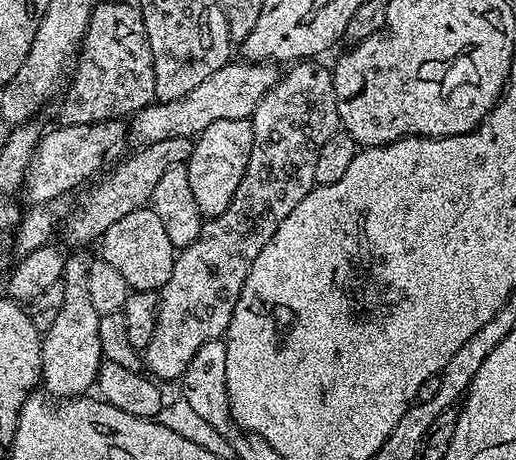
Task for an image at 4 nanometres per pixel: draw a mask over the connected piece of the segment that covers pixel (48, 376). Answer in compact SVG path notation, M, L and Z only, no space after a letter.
M74 250L66 257L60 281L64 286L64 303L42 338L40 384L43 389L47 388L45 391L51 397L58 396L59 401L89 393L95 387L98 368L104 361L100 350L100 313L96 306L92 306L92 298L88 295L88 266L91 257L82 252L85 251Z

